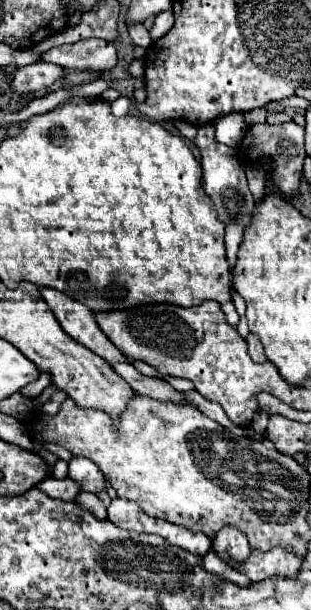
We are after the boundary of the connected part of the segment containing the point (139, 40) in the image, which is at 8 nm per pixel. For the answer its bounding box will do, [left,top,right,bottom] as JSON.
[126,23,152,47]

